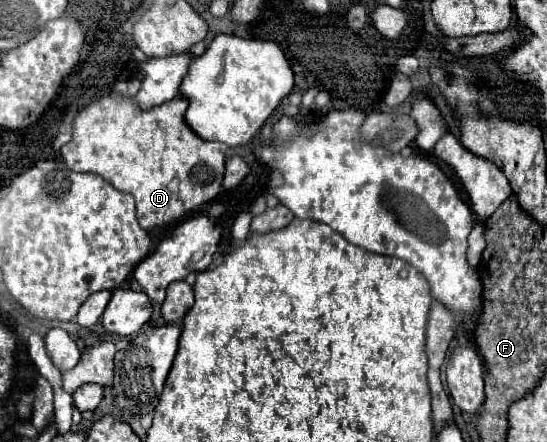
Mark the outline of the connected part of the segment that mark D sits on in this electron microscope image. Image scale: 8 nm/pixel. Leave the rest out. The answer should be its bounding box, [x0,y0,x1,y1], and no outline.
[60,91,230,229]

